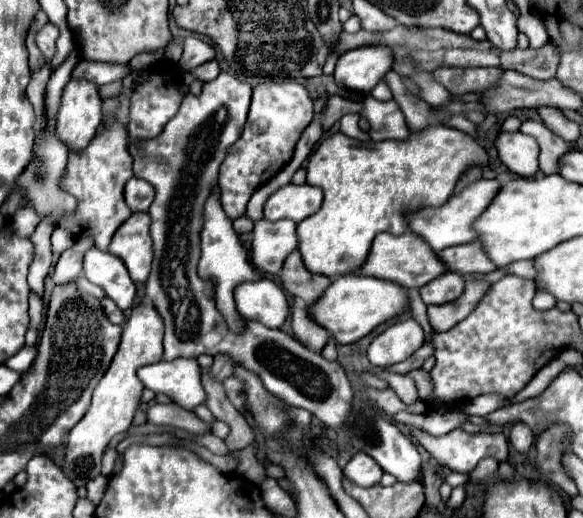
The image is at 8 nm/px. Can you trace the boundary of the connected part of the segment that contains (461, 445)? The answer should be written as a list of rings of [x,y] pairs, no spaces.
[[[411,428],[411,432],[415,434],[419,444],[433,456],[433,460],[439,466],[447,466],[449,470],[455,470],[455,472],[465,472],[465,474],[471,472],[481,458],[493,457],[502,461],[509,455],[508,442],[504,434],[467,434],[461,428],[455,428],[445,436],[431,436],[431,434],[425,434],[415,428]]]

